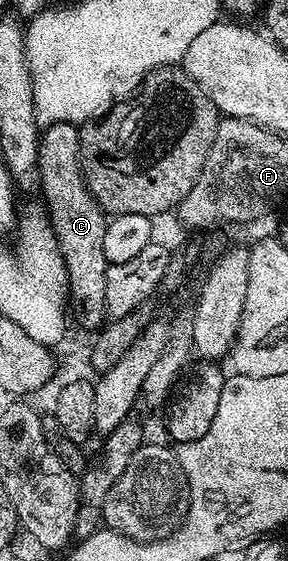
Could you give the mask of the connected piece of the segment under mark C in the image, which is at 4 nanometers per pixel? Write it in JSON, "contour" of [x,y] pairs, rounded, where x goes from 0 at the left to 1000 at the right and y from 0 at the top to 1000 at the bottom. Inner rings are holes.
{"contour":[[[226,216],[156,225],[132,248],[128,321],[146,330],[146,348],[167,365],[170,398],[188,408],[188,424],[201,430],[201,446],[215,451],[229,472],[236,526],[250,544],[271,549],[271,565],[313,585],[337,588],[368,565],[361,540],[361,503],[372,501],[382,467],[361,447],[361,419],[375,399],[375,381],[333,362],[306,340],[285,310],[278,283],[274,225]]]}

